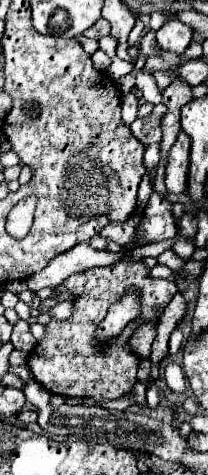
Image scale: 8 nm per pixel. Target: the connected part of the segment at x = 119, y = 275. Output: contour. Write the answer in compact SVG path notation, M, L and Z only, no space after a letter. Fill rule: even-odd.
M121 260L115 266L93 268L87 272L75 274L57 290L69 290L75 296L73 316L67 322L51 320L47 324L47 336L41 342L37 342L37 346L29 354L29 368L33 378L37 378L37 382L43 384L51 394L93 398L97 402L121 398L137 382L135 374L139 364L139 358L131 352L127 340L137 326L143 324L145 320L155 318L155 312L153 312L155 308L163 310L165 304L169 304L169 300L177 294L177 286L163 278L151 278L149 268L145 268L141 260L135 260L135 262ZM129 288L139 290L141 314L129 323L117 338L111 338L107 344L97 342L95 332L99 324L105 320L109 306L121 300Z

